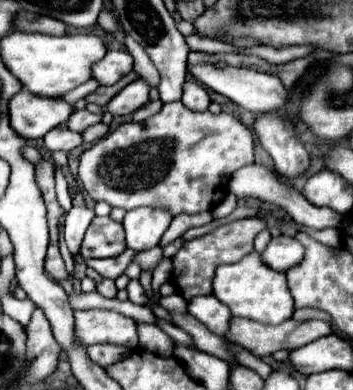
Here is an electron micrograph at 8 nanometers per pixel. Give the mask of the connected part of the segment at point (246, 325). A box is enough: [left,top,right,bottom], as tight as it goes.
[226,318,334,358]

